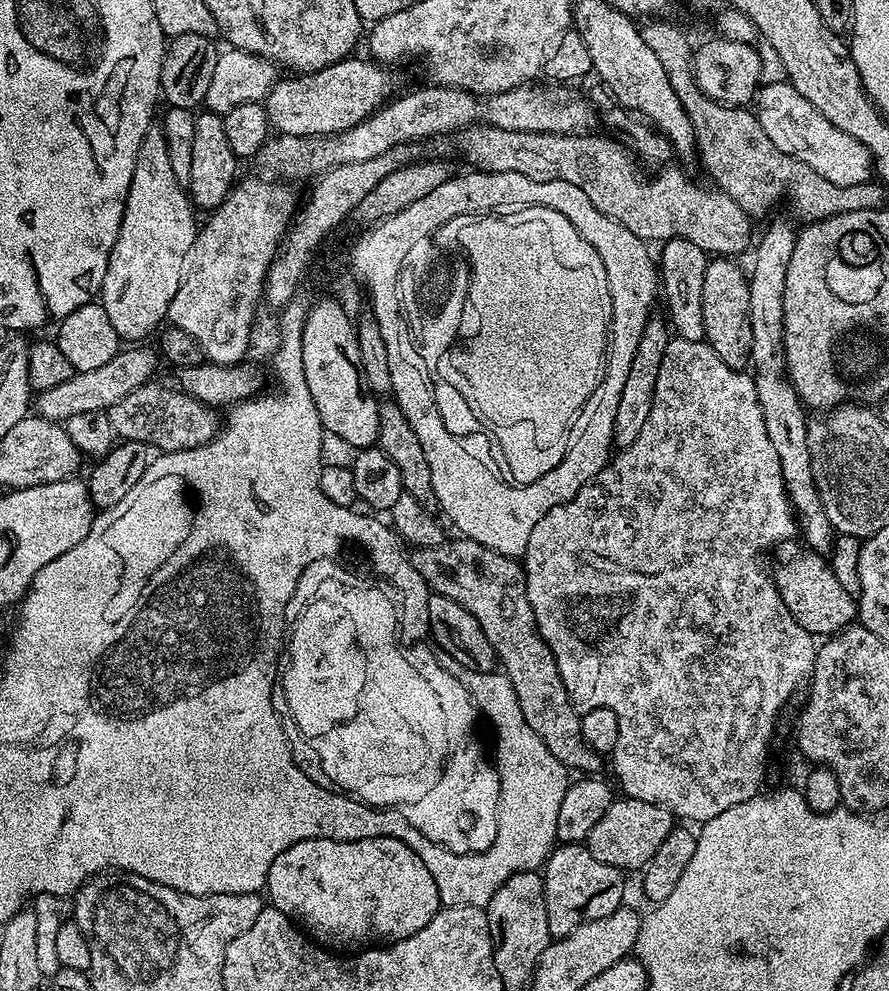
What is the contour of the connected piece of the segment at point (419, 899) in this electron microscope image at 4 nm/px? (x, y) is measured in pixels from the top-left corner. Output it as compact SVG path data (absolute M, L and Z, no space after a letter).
M385 836L298 842L270 861L267 892L271 907L286 914L328 950L405 940L418 934L442 907L426 862L398 838Z

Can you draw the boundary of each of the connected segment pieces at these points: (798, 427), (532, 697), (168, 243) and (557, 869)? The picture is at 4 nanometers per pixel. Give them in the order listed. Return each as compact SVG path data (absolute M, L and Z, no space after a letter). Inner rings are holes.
M767 221L768 229L759 233L754 244L756 257L752 260L752 272L747 277L750 296L749 322L753 335L753 350L750 361L754 373L758 402L762 406L762 418L766 418L766 434L774 442L774 451L778 453L778 462L782 466L784 489L788 501L792 503L793 513L798 521L798 532L803 543L811 551L824 554L831 549L834 530L826 518L826 510L820 501L820 495L812 473L812 459L808 445L809 417L801 404L794 386L788 380L784 367L784 291L786 290L786 266L790 266L790 254L794 254L794 242L797 229L792 228L793 221Z
M467 538L445 539L444 543L433 548L418 548L411 553L410 559L414 570L425 579L427 587L437 596L454 598L458 606L470 610L474 618L478 618L478 626L482 626L482 634L490 638L490 646L494 646L496 659L509 682L514 686L514 694L518 694L518 706L522 706L522 715L528 723L546 742L546 750L558 758L565 768L575 770L580 774L596 774L600 767L605 767L606 760L601 753L596 752L582 738L580 733L580 716L577 709L572 707L566 694L566 686L562 686L562 678L558 674L558 666L550 646L542 638L536 625L534 610L530 600L526 598L526 578L524 566L519 559L498 554L495 547L479 544Z
M163 127L148 128L142 138L142 146L138 146L138 162L134 162L134 178L130 182L126 210L122 214L122 226L118 230L114 250L110 250L106 278L98 293L99 303L104 305L106 315L110 317L110 323L120 335L121 341L143 341L140 340L143 336L150 335L152 331L155 333L165 323L170 302L174 302L174 294L178 294L178 286L184 277L182 262L186 258L186 250L190 250L198 231L195 214L197 215L185 185L180 184L178 178L174 178Z
M561 843L553 848L542 865L542 875L549 937L568 936L579 924L606 918L625 903L625 873L614 866L606 866L606 862L598 862L583 843Z

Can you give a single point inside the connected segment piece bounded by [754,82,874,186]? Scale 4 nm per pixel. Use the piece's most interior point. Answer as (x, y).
(790, 122)

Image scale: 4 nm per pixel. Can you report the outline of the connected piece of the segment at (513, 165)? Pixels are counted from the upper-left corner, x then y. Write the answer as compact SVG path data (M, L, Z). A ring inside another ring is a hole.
M477 122L471 128L459 129L454 139L456 152L468 163L469 169L478 172L513 172L534 182L570 182L570 186L578 186L578 190L582 190L582 194L586 194L586 198L590 198L590 202L594 202L594 206L598 206L598 210L602 210L606 218L614 218L614 222L626 226L630 234L638 234L638 238L646 242L686 238L686 242L694 242L694 246L706 253L727 258L736 258L739 252L744 252L747 248L749 251L754 240L753 221L744 213L742 206L738 206L738 202L731 200L725 192L712 186L703 188L702 185L695 184L682 169L672 168L673 166L661 167L653 175L657 175L653 180L647 180L629 149L607 134L592 135L559 136L553 132L502 130Z

